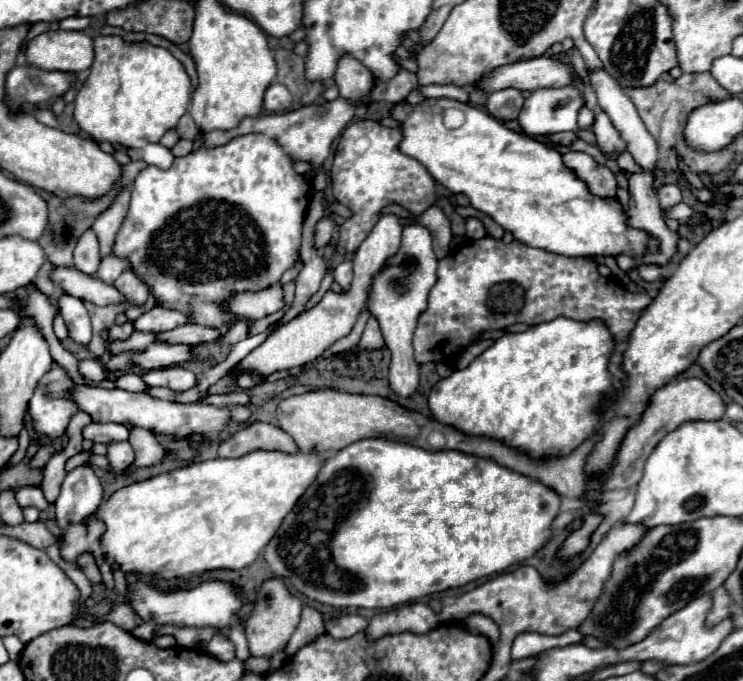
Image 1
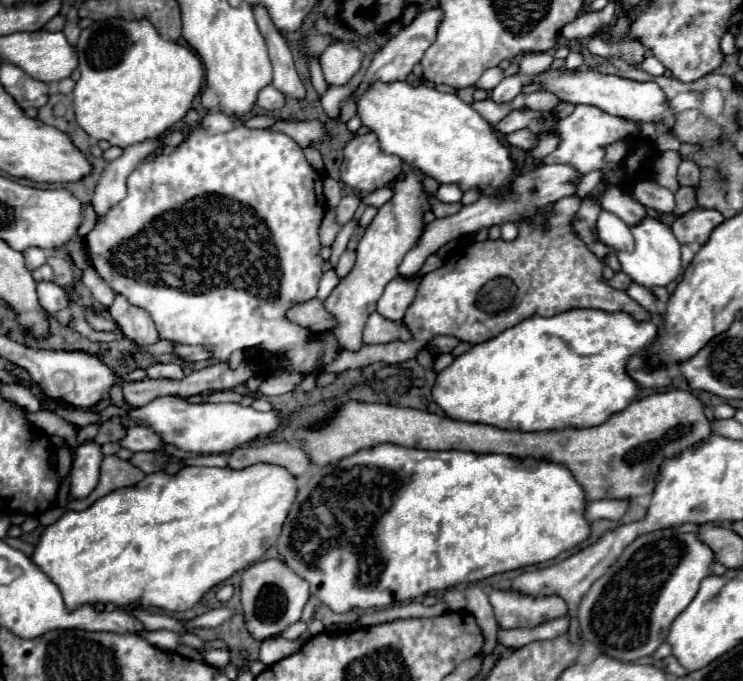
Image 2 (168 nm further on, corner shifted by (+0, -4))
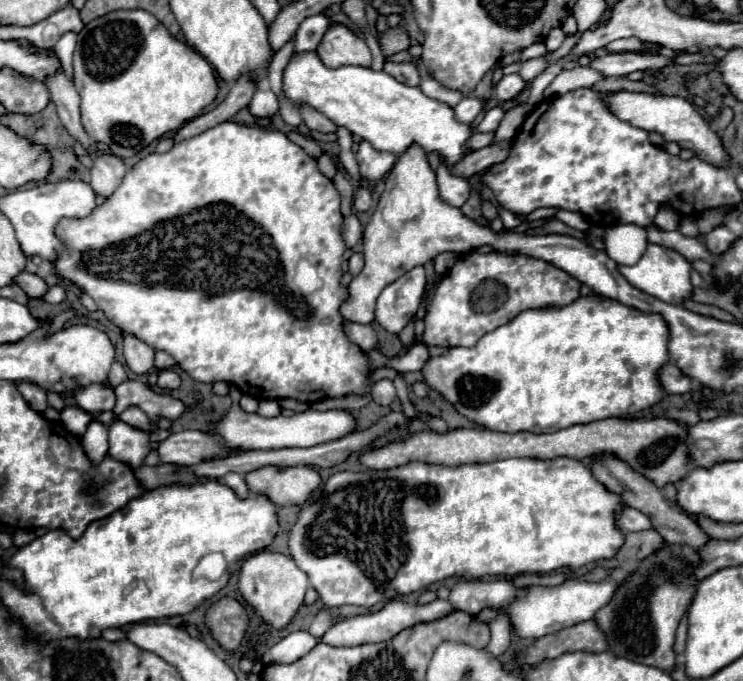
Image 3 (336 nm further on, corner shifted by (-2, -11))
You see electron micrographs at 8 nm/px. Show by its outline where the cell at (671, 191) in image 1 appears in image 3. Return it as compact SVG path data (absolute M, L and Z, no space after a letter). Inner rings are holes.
M663 206L657 212L657 216L655 216L655 226L663 228L663 230L677 230L677 226L679 226L679 214L673 208Z

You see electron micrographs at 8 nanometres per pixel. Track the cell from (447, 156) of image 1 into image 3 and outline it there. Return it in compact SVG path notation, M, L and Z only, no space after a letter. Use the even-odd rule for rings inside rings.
M293 52L283 70L283 96L295 108L307 104L323 112L337 126L371 142L373 148L393 152L395 156L417 142L427 154L435 152L447 166L451 166L467 156L463 144L473 134L471 126L455 120L453 110L447 104L427 98L419 88L411 88L385 72L375 72L363 66L331 70L319 60L317 52Z

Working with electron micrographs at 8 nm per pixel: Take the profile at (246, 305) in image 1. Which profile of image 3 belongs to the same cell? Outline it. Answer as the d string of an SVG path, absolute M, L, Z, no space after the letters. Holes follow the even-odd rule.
M345 322L345 332L349 334L349 338L363 348L365 352L369 350L377 350L377 334L371 328L371 324L355 324L355 322Z

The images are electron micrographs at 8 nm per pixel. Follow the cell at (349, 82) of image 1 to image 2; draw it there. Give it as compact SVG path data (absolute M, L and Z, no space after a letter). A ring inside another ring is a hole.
M331 43L319 61L329 85L347 85L361 69L363 53L349 43Z

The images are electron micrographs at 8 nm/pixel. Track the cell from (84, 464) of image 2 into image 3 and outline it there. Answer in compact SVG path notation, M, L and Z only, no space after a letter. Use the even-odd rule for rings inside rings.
M93 420L87 426L87 430L85 430L83 438L81 438L81 444L83 444L83 448L85 448L85 452L87 452L87 456L89 456L91 462L97 464L107 454L107 450L109 450L107 436L109 436L109 426L107 424Z

